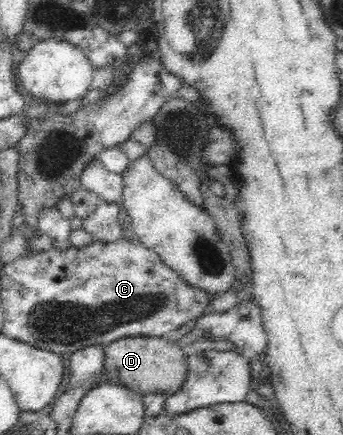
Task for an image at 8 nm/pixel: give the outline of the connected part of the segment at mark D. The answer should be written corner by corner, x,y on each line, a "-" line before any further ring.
123,336
103,348
104,376
111,383
119,383
141,396
161,394
175,395
187,379
187,357
179,344
165,337

